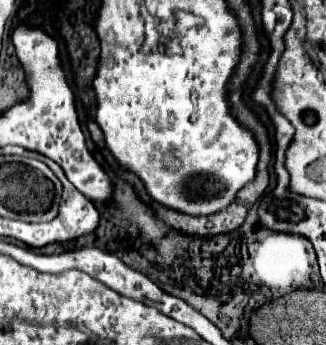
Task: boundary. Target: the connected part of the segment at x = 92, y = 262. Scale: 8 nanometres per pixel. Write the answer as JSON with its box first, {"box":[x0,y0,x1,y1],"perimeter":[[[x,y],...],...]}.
{"box":[37,247,161,303],"perimeter":[[[83,247],[83,249],[71,249],[71,251],[63,251],[63,253],[53,253],[53,255],[43,255],[43,253],[37,253],[39,255],[39,265],[43,269],[57,269],[55,273],[61,273],[61,271],[67,271],[67,269],[79,269],[79,271],[85,271],[87,275],[91,275],[93,279],[101,281],[103,285],[111,287],[113,291],[125,295],[125,297],[131,297],[135,301],[141,301],[145,303],[145,291],[161,291],[151,279],[147,279],[145,275],[133,271],[131,267],[127,267],[119,257],[115,255],[109,255],[97,247]]]}

